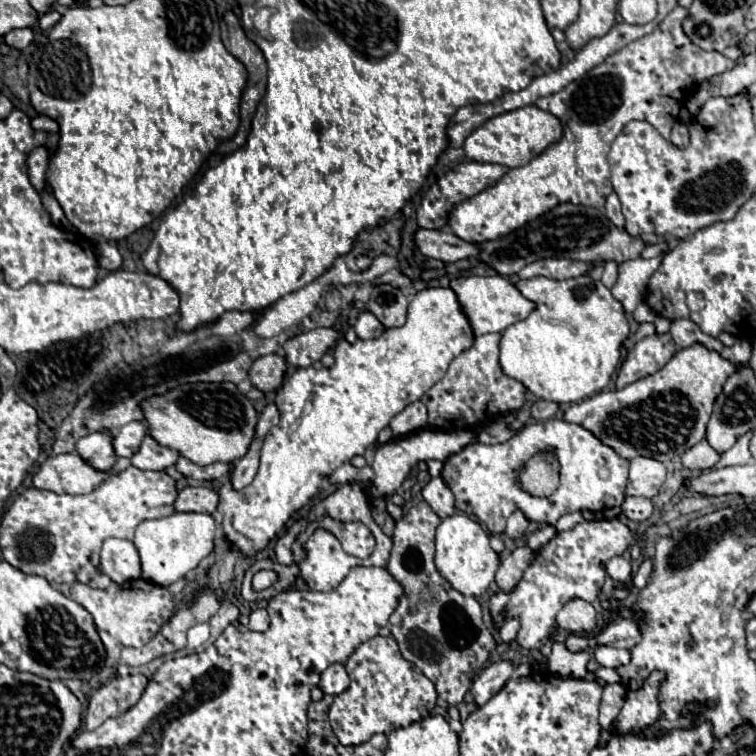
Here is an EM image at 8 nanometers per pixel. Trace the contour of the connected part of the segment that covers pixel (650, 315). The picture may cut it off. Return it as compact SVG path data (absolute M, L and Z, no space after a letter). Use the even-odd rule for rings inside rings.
M641 302L639 306L637 306L637 310L633 312L633 318L641 324L641 322L653 322L655 320L655 312L645 304L645 302Z

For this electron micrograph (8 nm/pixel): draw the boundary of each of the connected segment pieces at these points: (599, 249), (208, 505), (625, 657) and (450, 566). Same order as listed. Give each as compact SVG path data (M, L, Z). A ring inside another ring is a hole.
M559 204L551 212L533 220L531 224L525 224L523 228L503 236L503 240L483 242L479 260L493 266L501 276L511 276L517 274L523 266L541 258L569 258L583 262L595 262L595 260L627 262L639 258L645 246L647 244L641 238L633 238L625 230L619 230L597 208Z
M187 486L179 492L175 500L175 510L179 512L209 512L213 514L219 506L219 494L207 486Z
M599 646L595 650L595 660L605 668L619 668L631 662L631 652L625 648L611 648L611 646Z
M453 514L445 518L437 528L437 570L449 584L463 596L481 596L489 590L495 572L499 568L499 554L489 546L489 536L485 530L465 514Z

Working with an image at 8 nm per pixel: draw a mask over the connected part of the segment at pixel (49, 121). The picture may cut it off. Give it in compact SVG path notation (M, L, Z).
M35 116L35 118L31 118L31 126L35 128L35 130L45 130L45 132L57 132L59 130L59 124L53 120L53 118L49 118L49 116Z

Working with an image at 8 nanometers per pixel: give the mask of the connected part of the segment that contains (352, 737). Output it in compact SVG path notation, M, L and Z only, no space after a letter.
M375 636L363 642L349 656L345 668L351 678L351 686L343 694L337 694L329 708L331 728L343 746L363 744L377 732L389 732L399 726L405 728L427 718L435 708L435 684L431 684L415 664L401 656L393 636Z

